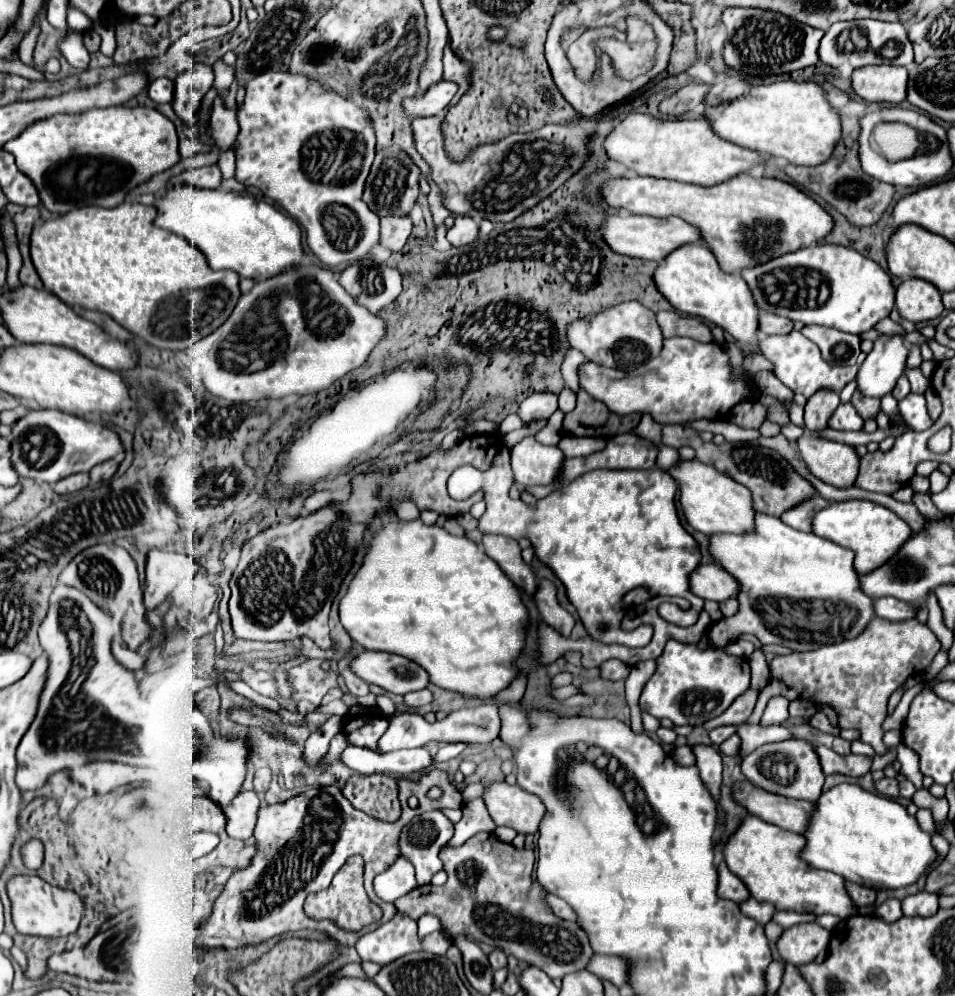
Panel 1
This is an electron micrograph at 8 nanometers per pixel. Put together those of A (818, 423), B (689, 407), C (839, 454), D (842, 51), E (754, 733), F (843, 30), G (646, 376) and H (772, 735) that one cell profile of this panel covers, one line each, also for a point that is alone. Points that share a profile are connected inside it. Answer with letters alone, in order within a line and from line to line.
A
B G
C
D F
E H

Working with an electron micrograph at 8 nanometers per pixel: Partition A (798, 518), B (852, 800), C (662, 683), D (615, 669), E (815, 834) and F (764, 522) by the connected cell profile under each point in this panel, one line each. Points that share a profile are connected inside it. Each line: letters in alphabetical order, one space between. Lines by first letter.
A
B E
C
D
F

